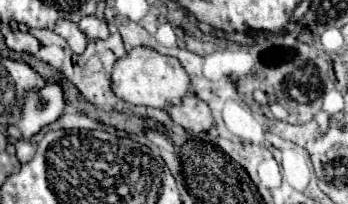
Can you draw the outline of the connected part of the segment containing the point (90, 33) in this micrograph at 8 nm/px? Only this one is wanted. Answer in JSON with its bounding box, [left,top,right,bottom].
[78,16,110,40]

